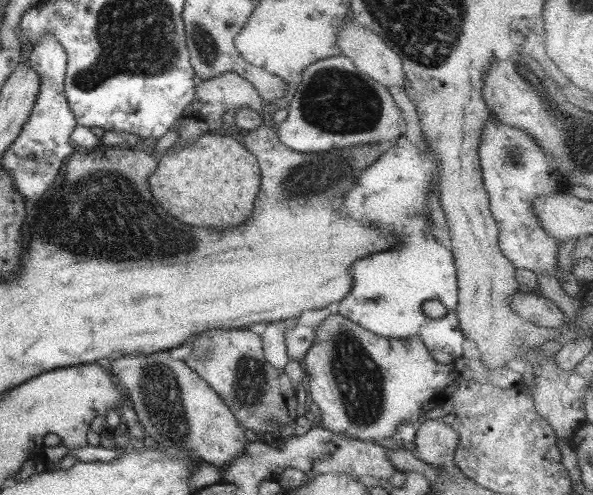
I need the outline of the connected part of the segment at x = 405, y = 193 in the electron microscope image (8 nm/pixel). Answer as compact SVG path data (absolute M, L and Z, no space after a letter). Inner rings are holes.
M401 141L385 146L386 150L382 148L380 156L368 164L352 182L350 190L342 194L338 206L340 214L366 222L372 228L390 230L396 244L350 264L352 286L349 294L338 301L335 314L384 338L418 336L436 362L448 364L461 356L464 336L456 314L457 279L453 256L436 242L426 220L428 188L431 182L437 184L439 177L437 156L430 148L420 152L406 148L406 144ZM424 300L438 300L446 308L445 316L440 319L426 317L420 309Z

